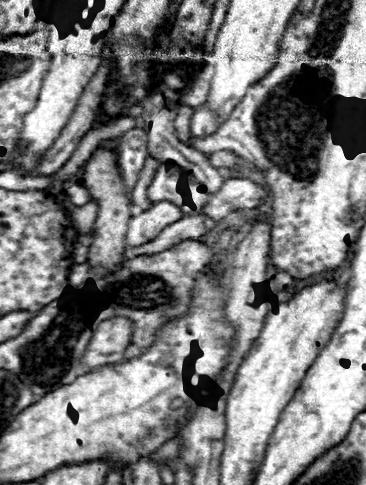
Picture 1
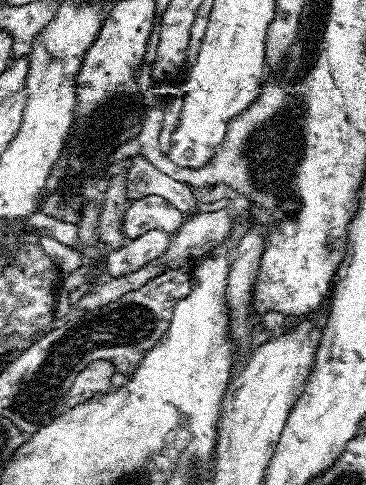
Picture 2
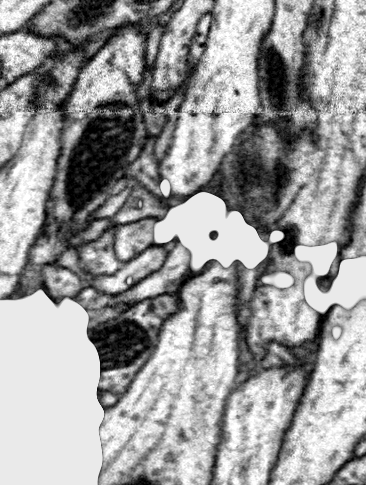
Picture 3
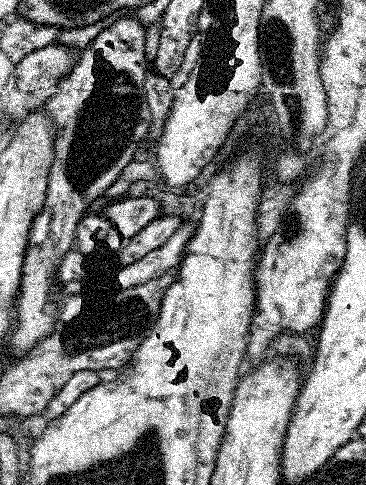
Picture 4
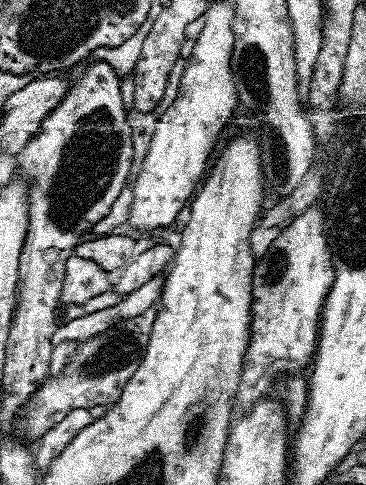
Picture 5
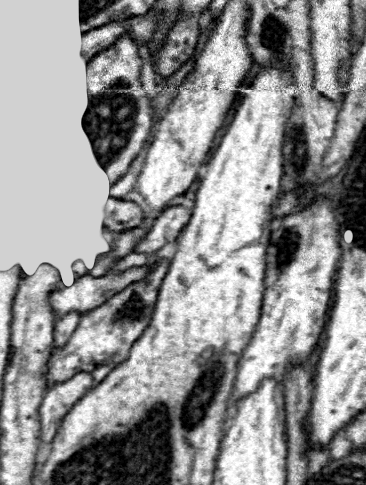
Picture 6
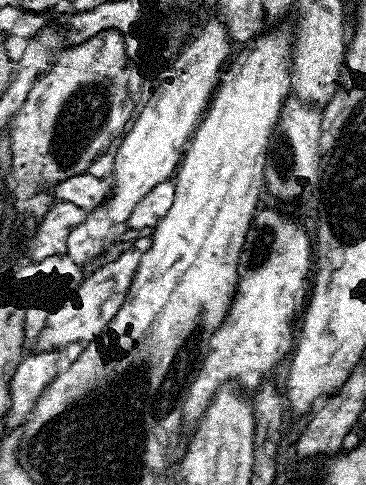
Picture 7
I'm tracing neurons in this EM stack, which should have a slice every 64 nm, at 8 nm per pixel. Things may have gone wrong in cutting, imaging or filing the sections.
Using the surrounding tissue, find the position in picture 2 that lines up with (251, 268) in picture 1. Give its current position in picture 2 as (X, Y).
(237, 299)

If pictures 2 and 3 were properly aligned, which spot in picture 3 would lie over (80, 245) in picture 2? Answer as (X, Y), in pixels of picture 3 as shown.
(75, 267)

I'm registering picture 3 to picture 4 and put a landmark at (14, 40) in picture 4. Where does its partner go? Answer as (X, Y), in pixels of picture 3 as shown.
(10, 62)

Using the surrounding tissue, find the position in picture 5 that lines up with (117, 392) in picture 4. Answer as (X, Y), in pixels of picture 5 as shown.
(113, 429)

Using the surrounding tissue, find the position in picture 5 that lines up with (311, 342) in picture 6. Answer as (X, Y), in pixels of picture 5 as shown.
(304, 369)

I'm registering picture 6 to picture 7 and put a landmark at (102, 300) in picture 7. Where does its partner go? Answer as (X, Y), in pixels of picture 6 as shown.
(127, 320)

